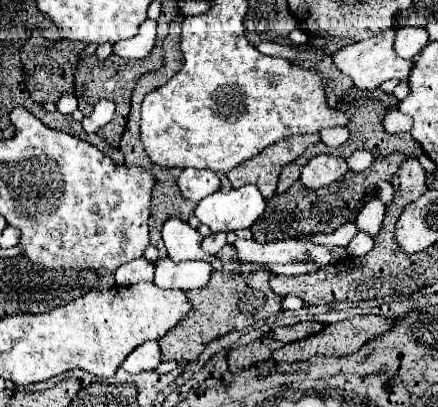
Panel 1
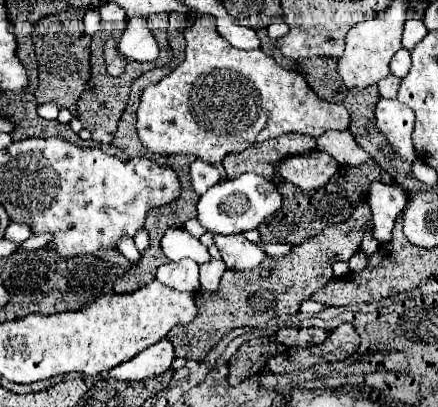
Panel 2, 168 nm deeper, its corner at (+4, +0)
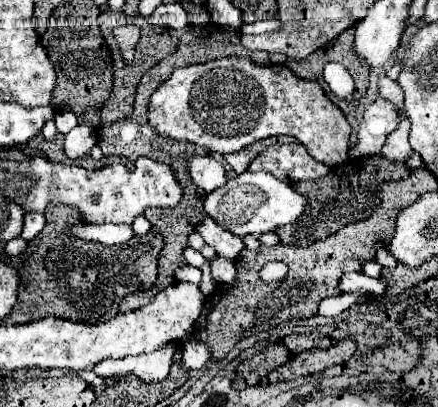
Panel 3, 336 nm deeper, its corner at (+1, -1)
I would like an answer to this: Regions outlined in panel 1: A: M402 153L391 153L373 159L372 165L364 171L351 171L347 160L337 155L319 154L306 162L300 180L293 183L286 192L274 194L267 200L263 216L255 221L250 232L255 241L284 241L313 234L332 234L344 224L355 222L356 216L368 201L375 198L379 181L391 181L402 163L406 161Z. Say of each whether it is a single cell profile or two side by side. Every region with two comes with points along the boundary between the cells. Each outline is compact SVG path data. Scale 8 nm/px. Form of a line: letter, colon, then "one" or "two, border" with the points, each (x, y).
A: two, border (348, 169), (340, 178), (317, 189), (305, 187), (300, 180)

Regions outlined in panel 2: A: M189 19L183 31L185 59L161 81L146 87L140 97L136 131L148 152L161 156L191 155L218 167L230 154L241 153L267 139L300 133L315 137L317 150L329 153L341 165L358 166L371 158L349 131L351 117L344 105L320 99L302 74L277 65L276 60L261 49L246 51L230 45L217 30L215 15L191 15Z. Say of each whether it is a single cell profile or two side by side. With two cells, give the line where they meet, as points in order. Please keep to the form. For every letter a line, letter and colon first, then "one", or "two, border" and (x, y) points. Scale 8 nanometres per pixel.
A: two, border (348, 129), (338, 130), (331, 128), (325, 131), (317, 140)

